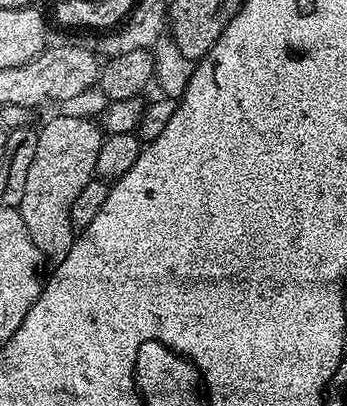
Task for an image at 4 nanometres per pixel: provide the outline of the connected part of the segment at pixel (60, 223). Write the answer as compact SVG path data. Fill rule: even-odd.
M52 117L38 129L38 151L34 151L34 159L30 163L30 172L26 175L26 191L22 194L22 203L18 206L22 223L26 223L26 231L41 256L52 263L58 263L70 255L70 247L74 240L74 230L70 219L70 207L74 207L74 199L78 199L82 187L96 177L98 151L102 147L106 134L95 120L88 117Z

